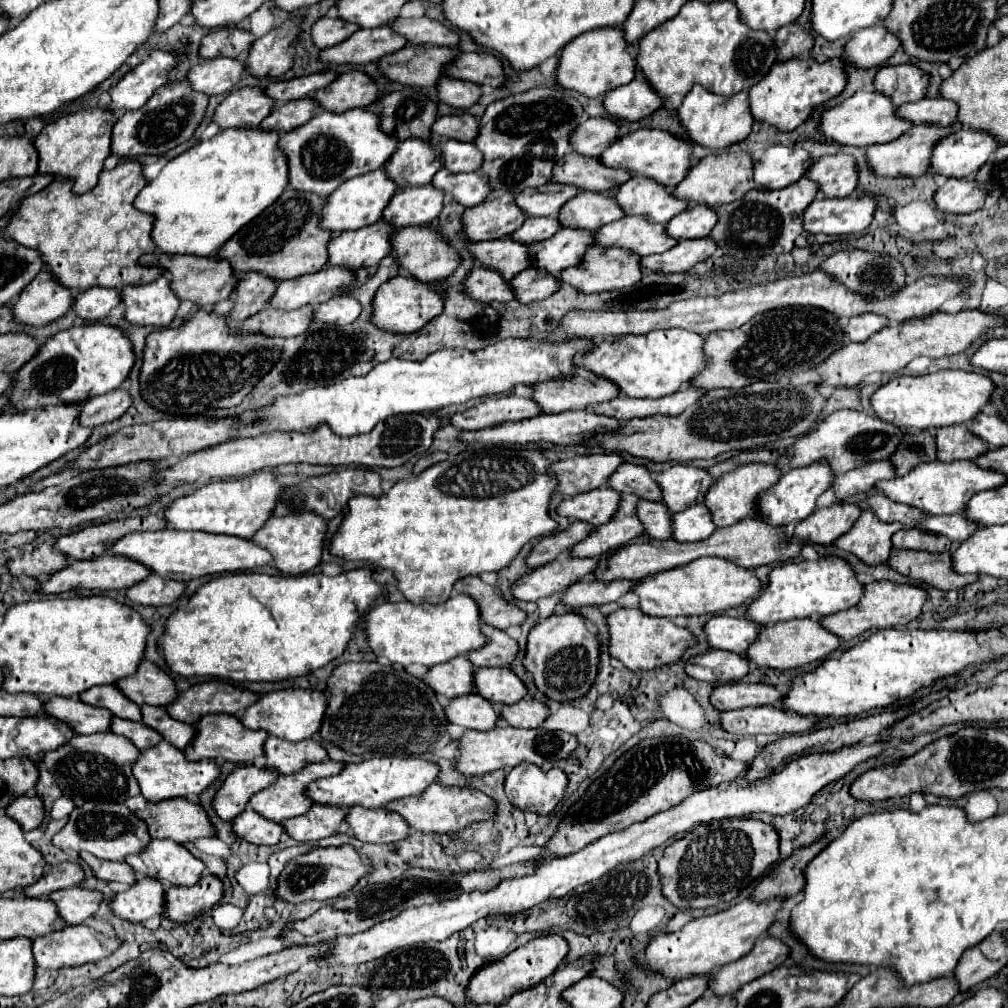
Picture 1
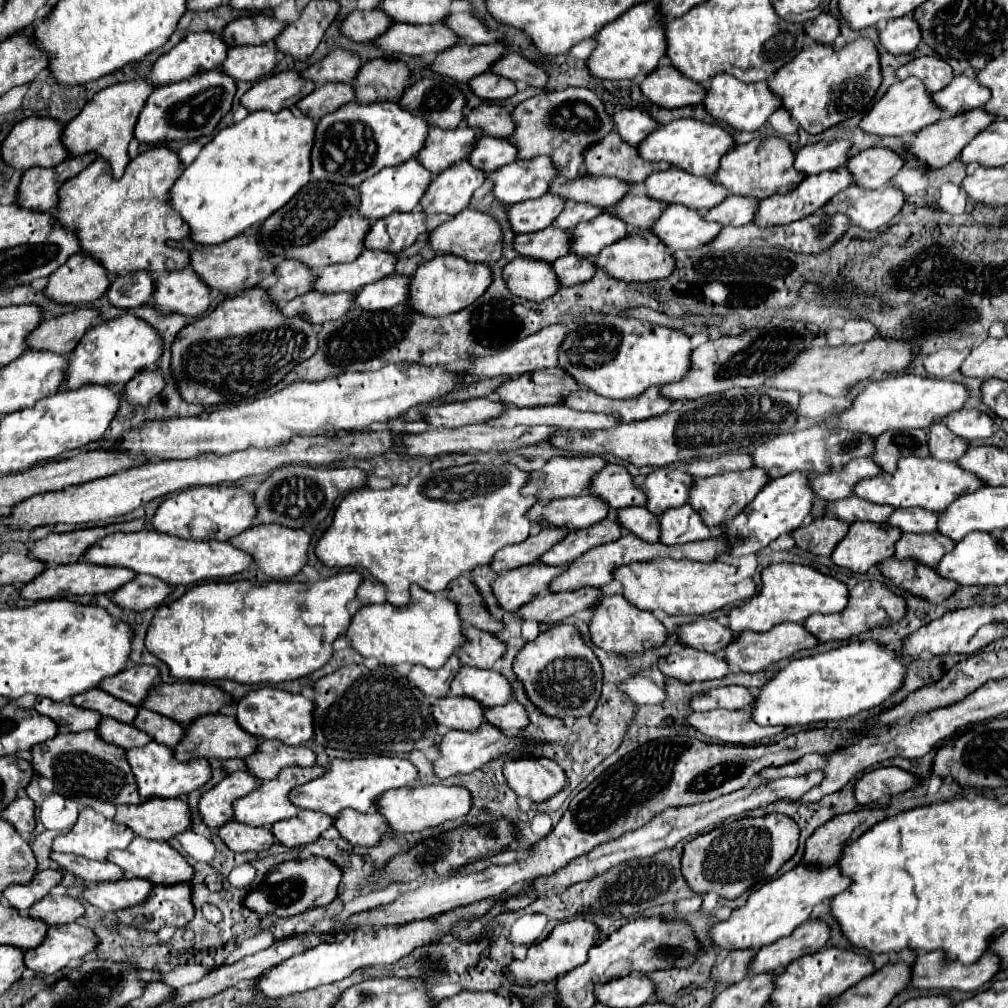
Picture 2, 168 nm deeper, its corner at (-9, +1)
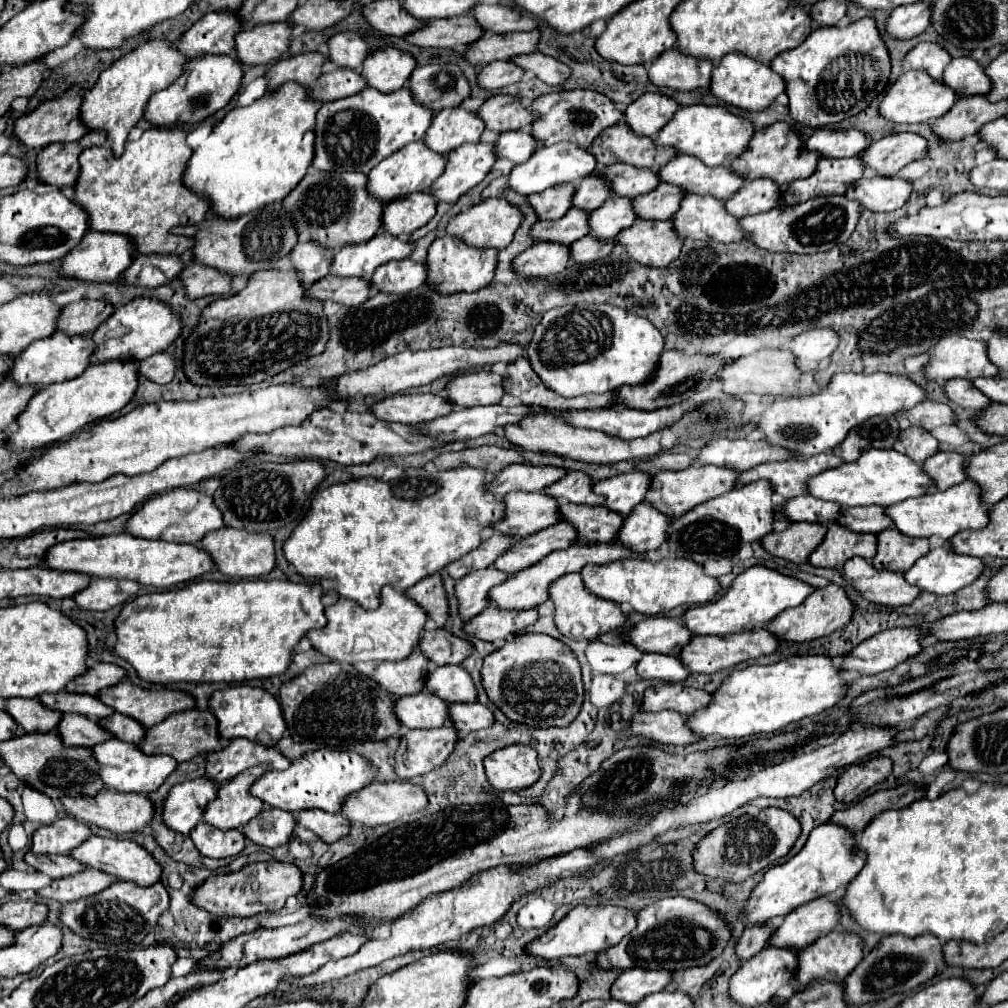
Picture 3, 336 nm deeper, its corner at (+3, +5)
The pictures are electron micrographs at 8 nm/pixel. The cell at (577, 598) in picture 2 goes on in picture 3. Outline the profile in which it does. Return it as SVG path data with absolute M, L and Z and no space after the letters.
M486 607L482 613L478 613L474 619L470 619L464 625L464 631L472 637L478 637L482 641L494 641L504 639L510 633L518 633L532 625L538 619L536 609L530 611L500 611L496 607Z

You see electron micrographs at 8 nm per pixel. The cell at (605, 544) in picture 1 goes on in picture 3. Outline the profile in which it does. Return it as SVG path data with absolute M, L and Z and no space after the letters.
M562 521L562 523L556 523L554 527L546 527L510 545L506 553L502 553L496 559L494 567L504 573L516 573L538 563L538 559L546 557L556 549L570 547L572 543L574 543L574 529Z

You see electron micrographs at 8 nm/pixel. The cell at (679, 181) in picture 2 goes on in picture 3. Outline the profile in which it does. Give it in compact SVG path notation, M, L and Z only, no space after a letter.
M676 155L660 171L660 179L686 189L688 193L712 195L722 201L732 197L744 185L744 179L738 177L736 171L728 167L706 167L692 155Z

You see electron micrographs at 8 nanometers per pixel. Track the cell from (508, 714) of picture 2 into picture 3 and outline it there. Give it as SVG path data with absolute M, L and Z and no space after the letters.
M452 703L448 725L458 733L470 733L488 727L494 721L492 713L480 703Z

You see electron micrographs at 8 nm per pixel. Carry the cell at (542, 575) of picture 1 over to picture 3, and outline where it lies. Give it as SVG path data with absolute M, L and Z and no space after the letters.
M486 567L480 571L472 571L464 579L458 579L454 585L454 595L458 599L458 613L462 621L468 621L476 617L484 607L488 607L488 591L502 583L508 575L494 569Z

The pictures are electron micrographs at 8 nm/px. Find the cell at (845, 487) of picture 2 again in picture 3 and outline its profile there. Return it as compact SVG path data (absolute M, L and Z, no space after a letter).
M830 451L814 455L810 459L788 459L788 461L762 463L758 467L752 467L750 471L738 473L736 487L748 485L758 479L766 479L770 481L776 495L780 495L782 499L792 499L792 497L806 493L806 479L826 469L838 467L840 463L844 461Z

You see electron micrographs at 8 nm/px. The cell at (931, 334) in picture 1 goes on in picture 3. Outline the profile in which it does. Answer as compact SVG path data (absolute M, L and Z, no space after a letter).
M760 349L752 355L738 357L724 365L716 379L722 381L722 393L726 395L744 395L744 393L758 393L758 395L780 395L780 397L790 397L798 395L796 391L796 381L800 377L800 371L794 365L794 357L790 351L782 349Z

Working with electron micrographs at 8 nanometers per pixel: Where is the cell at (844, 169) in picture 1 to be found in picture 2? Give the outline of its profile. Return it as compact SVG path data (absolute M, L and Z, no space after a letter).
M872 147L850 157L846 169L854 177L854 185L862 189L878 189L886 185L904 165L904 157L884 147Z

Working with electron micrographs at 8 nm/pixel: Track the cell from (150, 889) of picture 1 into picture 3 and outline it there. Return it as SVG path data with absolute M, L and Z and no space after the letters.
M88 867L88 869L82 869L76 875L56 879L50 885L38 889L36 893L44 899L54 899L58 903L68 903L68 901L76 901L76 899L82 899L82 897L96 895L98 891L110 887L116 881L118 881L116 877Z

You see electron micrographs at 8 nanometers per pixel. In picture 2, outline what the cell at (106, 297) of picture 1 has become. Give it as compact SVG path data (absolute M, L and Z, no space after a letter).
M136 271L136 273L116 277L110 283L106 297L114 307L126 311L126 309L132 309L132 307L146 305L150 301L152 291L154 291L152 273Z

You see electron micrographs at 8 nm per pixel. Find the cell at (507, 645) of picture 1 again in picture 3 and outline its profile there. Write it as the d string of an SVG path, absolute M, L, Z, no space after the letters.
M428 629L422 633L418 649L436 665L460 665L472 651L472 645L460 637L454 637L446 629Z

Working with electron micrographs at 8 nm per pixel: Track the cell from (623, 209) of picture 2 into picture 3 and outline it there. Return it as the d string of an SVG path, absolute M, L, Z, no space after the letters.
M660 183L654 191L634 197L634 209L638 211L640 219L658 219L668 221L674 219L674 211L678 211L678 203L682 203L682 191L680 187L674 187L670 183Z

